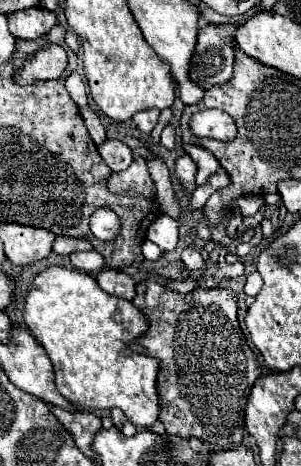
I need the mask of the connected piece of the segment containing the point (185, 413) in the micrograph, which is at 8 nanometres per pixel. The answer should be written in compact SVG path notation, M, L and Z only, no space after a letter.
M143 281L137 285L137 291L139 295L135 295L133 299L133 305L145 315L147 323L149 323L149 329L137 337L133 343L131 343L131 349L135 353L141 353L141 355L149 355L149 357L155 357L159 361L159 375L157 375L157 389L159 389L159 421L163 423L165 431L169 435L179 435L183 439L187 437L199 437L207 443L211 443L215 449L233 449L233 447L239 447L241 445L241 439L243 439L243 431L245 431L245 405L247 405L247 397L249 397L249 391L253 387L253 383L257 381L259 377L259 367L257 367L257 359L253 355L253 351L249 349L247 341L245 341L245 335L239 327L239 321L237 321L237 295L235 291L231 289L201 289L197 287L195 291L191 291L189 295L177 295L169 289L165 289L163 285L157 285L157 283L151 283L151 281Z

